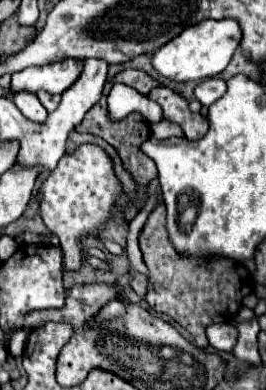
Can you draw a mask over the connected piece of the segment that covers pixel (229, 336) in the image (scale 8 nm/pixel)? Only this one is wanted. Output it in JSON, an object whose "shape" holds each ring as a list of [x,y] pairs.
{"shape":[[[216,323],[210,325],[210,329],[206,329],[208,343],[218,351],[232,351],[236,345],[236,335],[238,335],[236,327],[228,323]]]}

